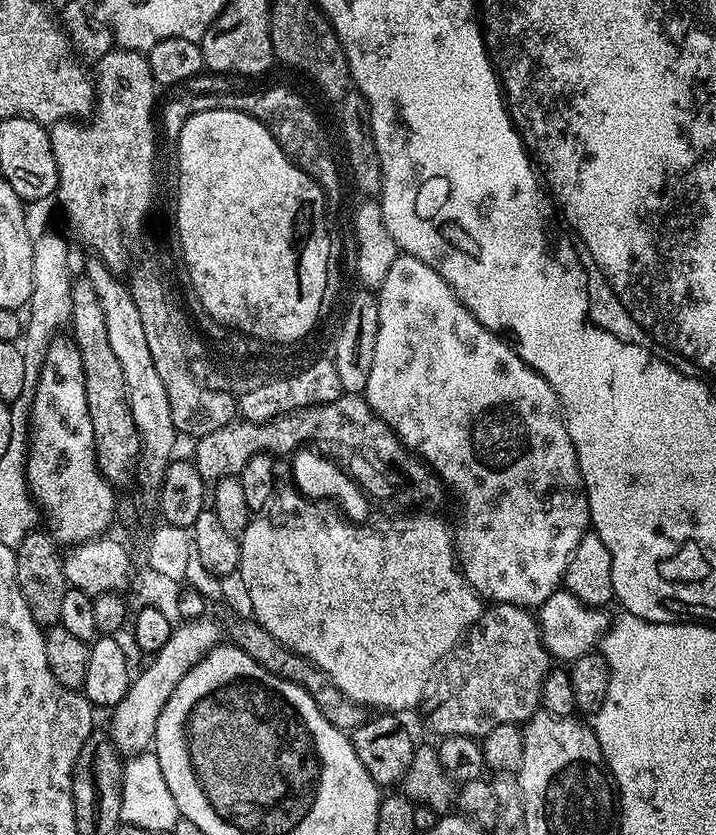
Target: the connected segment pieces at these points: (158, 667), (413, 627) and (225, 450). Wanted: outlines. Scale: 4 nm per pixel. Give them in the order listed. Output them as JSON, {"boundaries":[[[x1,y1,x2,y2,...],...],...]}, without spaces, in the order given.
{"boundaries":[[[188,620,185,624,183,622,177,623,172,629,169,641,166,642,165,646,162,646,160,651,154,654,152,665,139,671,133,677,133,680,128,685,127,694,122,698,122,702,116,704,111,711,110,716,112,718,110,726,108,726,112,744,122,756,136,755,145,751,153,743,157,722,160,720,161,711,169,702,170,694,174,692,178,682,182,682,186,678,186,674,192,671,193,666,221,643,220,632,222,636,222,628,219,628,212,620]],[[292,486,283,488,281,487,275,493,267,511,263,514,253,515,249,519,246,530,241,532,238,537,240,541,238,576,244,579,244,584,248,587,248,600,252,603,251,615,262,627,270,630,270,634,274,634,274,638,278,638,278,642,282,642,290,650,294,650,302,658,306,658,311,664,316,664,321,668,328,675,328,681,334,686,338,686,338,690,342,690,342,694,346,694,346,698,365,705,369,709,387,710,392,714,407,708,415,709,419,705,419,700,423,698,424,691,428,688,428,679,431,678,436,663,438,663,438,668,441,661,463,641,468,629,480,619,482,611,482,598,472,589,470,582,460,571,454,547,453,529,447,528,436,517,439,516,436,514,404,516,401,520,384,520,381,524,352,523,335,503,309,499]],[[345,394,329,404,315,404,309,408,299,408,296,412,287,412,285,416,261,424,233,422,218,430,210,430,210,434,199,437,195,444,194,463,206,482,225,480,228,476,239,477,246,462,250,462,250,458,263,452,276,458,281,458,280,456,288,458,305,446,311,446,321,456,329,458,345,474,357,481,369,497,375,498,380,488,392,487,400,496,413,496,414,499,421,500,428,507,425,509,428,510,440,510,436,508,444,504,444,492,446,493,444,481,431,471,416,453,405,448,404,443,392,431,392,427,370,407,368,401,360,394]]]}

